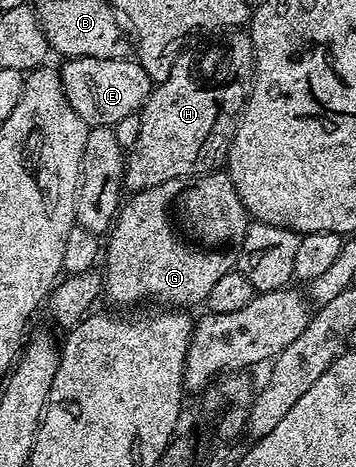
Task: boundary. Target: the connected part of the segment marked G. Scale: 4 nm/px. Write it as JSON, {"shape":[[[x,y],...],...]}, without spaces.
{"shape":[[[159,185],[139,189],[118,210],[118,216],[104,245],[104,297],[118,305],[157,303],[162,307],[201,306],[212,292],[212,286],[223,276],[222,269],[234,266],[226,257],[202,257],[186,245],[174,241],[166,225],[166,201],[170,193]]]}

